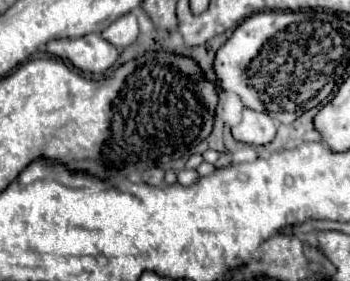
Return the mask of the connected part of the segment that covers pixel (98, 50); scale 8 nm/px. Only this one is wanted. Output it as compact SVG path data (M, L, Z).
M87 34L83 38L57 38L47 42L47 52L61 60L69 60L83 72L105 74L117 60L119 52L101 34Z

